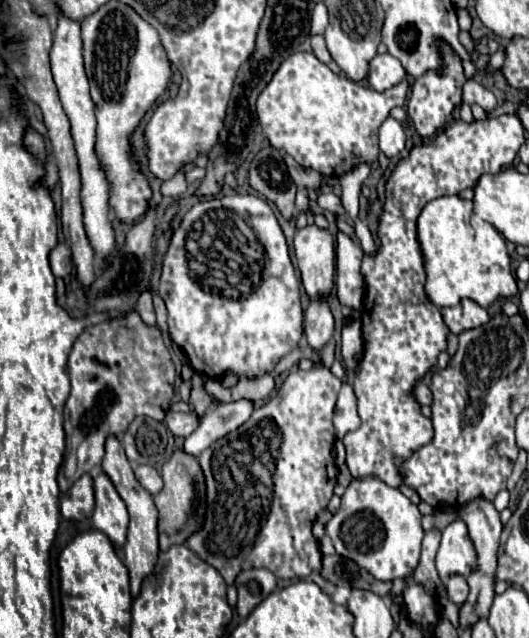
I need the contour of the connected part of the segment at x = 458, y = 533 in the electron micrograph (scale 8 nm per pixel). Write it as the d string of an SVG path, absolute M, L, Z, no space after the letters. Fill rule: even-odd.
M462 519L452 521L442 531L442 543L436 555L436 569L440 579L448 579L452 573L470 575L476 569L476 549Z

